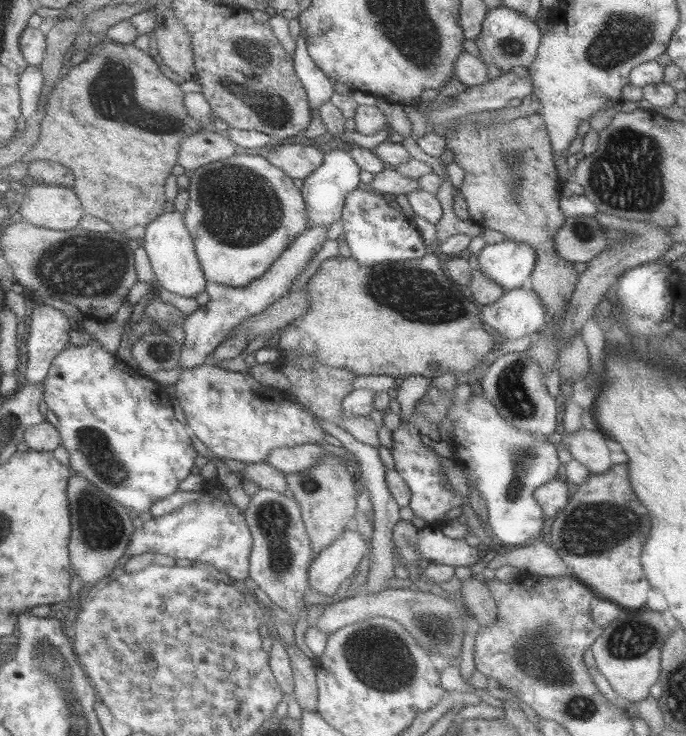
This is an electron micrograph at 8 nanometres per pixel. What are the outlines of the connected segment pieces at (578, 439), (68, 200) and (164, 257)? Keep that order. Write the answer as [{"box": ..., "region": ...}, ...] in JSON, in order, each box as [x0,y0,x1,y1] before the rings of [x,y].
[{"box":[559,429,613,474],"region":[[[581,429],[574,433],[565,433],[559,438],[563,441],[561,446],[568,449],[574,459],[580,462],[590,473],[602,474],[602,472],[606,472],[608,468],[612,468],[613,464],[610,449],[608,449],[608,445],[606,445],[607,437],[608,436],[600,432],[600,430],[592,432],[592,430]]]},{"box":[21,181,85,231],"region":[[[69,181],[60,185],[38,183],[21,197],[21,216],[43,228],[70,231],[81,227],[85,218],[84,203]]]},{"box":[145,209,210,298],"region":[[[178,209],[172,212],[164,211],[149,227],[145,240],[146,250],[155,268],[156,280],[161,287],[188,298],[196,298],[197,294],[208,292],[210,280],[197,253],[197,240],[189,230],[183,212]]]}]

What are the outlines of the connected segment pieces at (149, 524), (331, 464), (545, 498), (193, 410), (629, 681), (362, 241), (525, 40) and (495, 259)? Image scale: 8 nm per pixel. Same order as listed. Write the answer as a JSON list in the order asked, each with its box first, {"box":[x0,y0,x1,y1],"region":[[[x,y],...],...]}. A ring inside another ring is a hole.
[{"box":[129,495,255,580],"region":[[[204,495],[201,500],[186,504],[180,511],[169,515],[153,517],[144,523],[134,534],[129,554],[146,554],[146,552],[160,552],[174,558],[188,558],[198,560],[198,563],[218,568],[221,572],[228,572],[238,580],[251,578],[252,551],[255,538],[247,517],[236,504]]]},{"box":[288,456,362,560],"region":[[[324,456],[322,462],[306,472],[288,473],[292,494],[296,496],[298,503],[302,505],[305,521],[313,538],[313,547],[316,556],[314,560],[318,560],[318,555],[332,546],[338,538],[342,537],[347,529],[353,526],[356,514],[359,510],[359,498],[362,494],[360,483],[356,480],[354,473],[348,472],[348,466],[342,456]]]},{"box":[535,477,573,536],"region":[[[563,477],[554,478],[550,483],[544,484],[537,489],[535,498],[538,500],[538,505],[544,508],[544,517],[548,518],[544,522],[544,536],[547,534],[550,520],[556,518],[557,514],[570,502],[572,491],[573,487]]]},{"box":[176,362,328,464],"region":[[[207,362],[198,368],[183,371],[177,381],[177,389],[176,399],[189,420],[189,429],[221,459],[250,464],[264,463],[270,460],[270,456],[278,448],[321,443],[328,435],[326,429],[322,429],[320,425],[320,418],[309,407],[292,394],[286,396],[286,390],[282,392],[282,389],[262,384],[249,372],[230,371]]]},{"box":[590,607,670,704],"region":[[[624,607],[590,646],[597,669],[622,698],[633,704],[641,702],[650,696],[650,686],[659,682],[662,647],[670,632],[660,612]]]},{"box":[343,188,428,266],"region":[[[364,188],[354,189],[348,195],[343,214],[343,224],[344,234],[352,250],[352,256],[366,266],[390,261],[416,260],[424,258],[428,254],[427,241],[420,228],[398,208],[390,206],[390,201],[386,200],[382,193],[368,192]]]},{"box":[475,7,544,74],"region":[[[502,7],[491,10],[484,24],[484,32],[475,38],[481,52],[481,59],[487,64],[496,63],[501,68],[501,74],[513,72],[516,66],[530,68],[540,48],[544,34],[533,18],[526,17],[512,8]]]},{"box":[475,240,537,291],"region":[[[504,240],[486,245],[475,257],[475,262],[492,280],[510,291],[529,284],[537,253],[525,242]]]}]

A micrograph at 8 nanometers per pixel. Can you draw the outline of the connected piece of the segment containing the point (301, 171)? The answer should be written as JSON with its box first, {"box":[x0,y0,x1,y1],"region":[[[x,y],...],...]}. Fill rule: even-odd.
{"box":[267,144,327,180],"region":[[[316,144],[277,145],[268,150],[267,157],[290,176],[306,180],[324,164],[327,150]]]}

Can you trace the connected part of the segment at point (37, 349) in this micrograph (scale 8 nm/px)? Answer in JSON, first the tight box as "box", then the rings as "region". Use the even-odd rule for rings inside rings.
{"box":[27,302,72,384],"region":[[[42,302],[35,307],[31,318],[31,333],[27,340],[29,384],[40,384],[49,378],[57,356],[72,345],[72,322],[62,310]]]}

